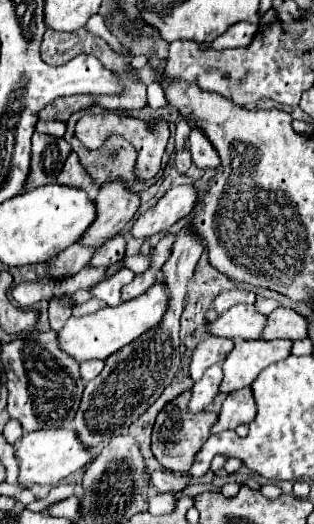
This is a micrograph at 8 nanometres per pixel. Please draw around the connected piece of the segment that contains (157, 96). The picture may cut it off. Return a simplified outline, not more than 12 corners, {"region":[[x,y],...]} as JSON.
{"region":[[147,86],[148,104],[153,109],[168,106],[161,86]]}

